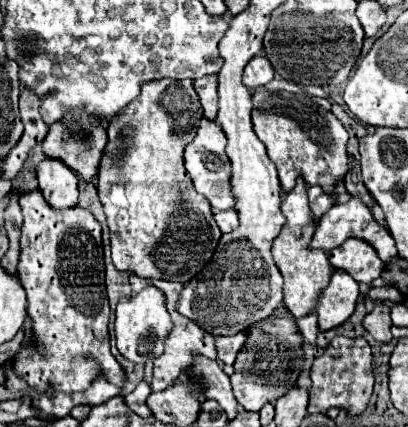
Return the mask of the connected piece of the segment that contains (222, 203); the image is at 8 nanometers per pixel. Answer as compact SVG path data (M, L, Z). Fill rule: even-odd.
M203 118L193 142L187 144L185 154L183 154L185 168L187 168L193 184L195 184L195 190L211 202L213 210L229 210L235 206L235 198L233 198L231 186L229 186L231 164L229 164L227 154L225 154L225 144L227 144L227 138L225 138L223 130L215 122Z

